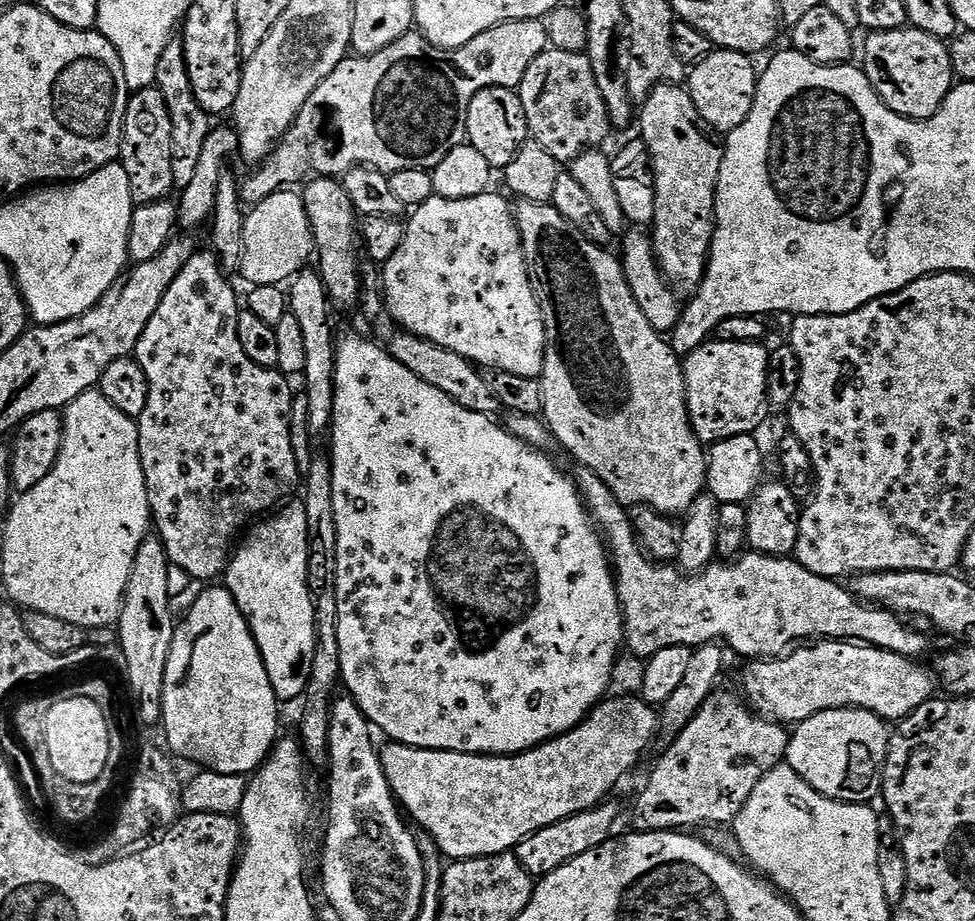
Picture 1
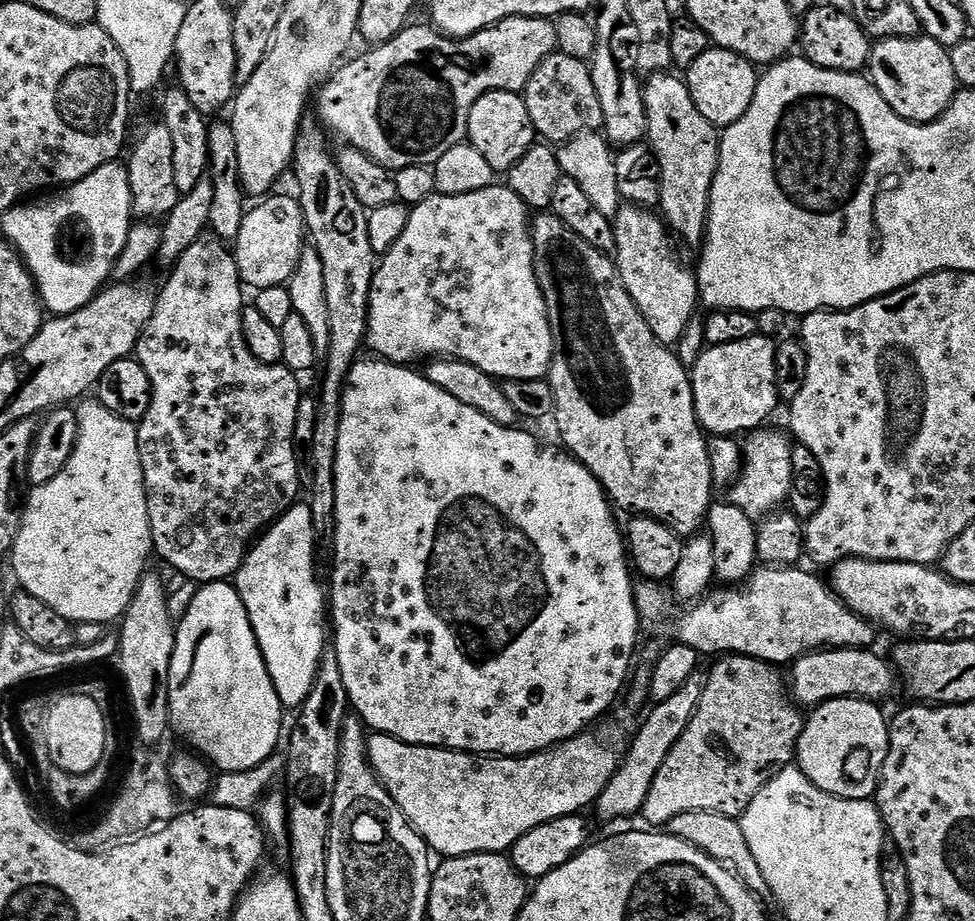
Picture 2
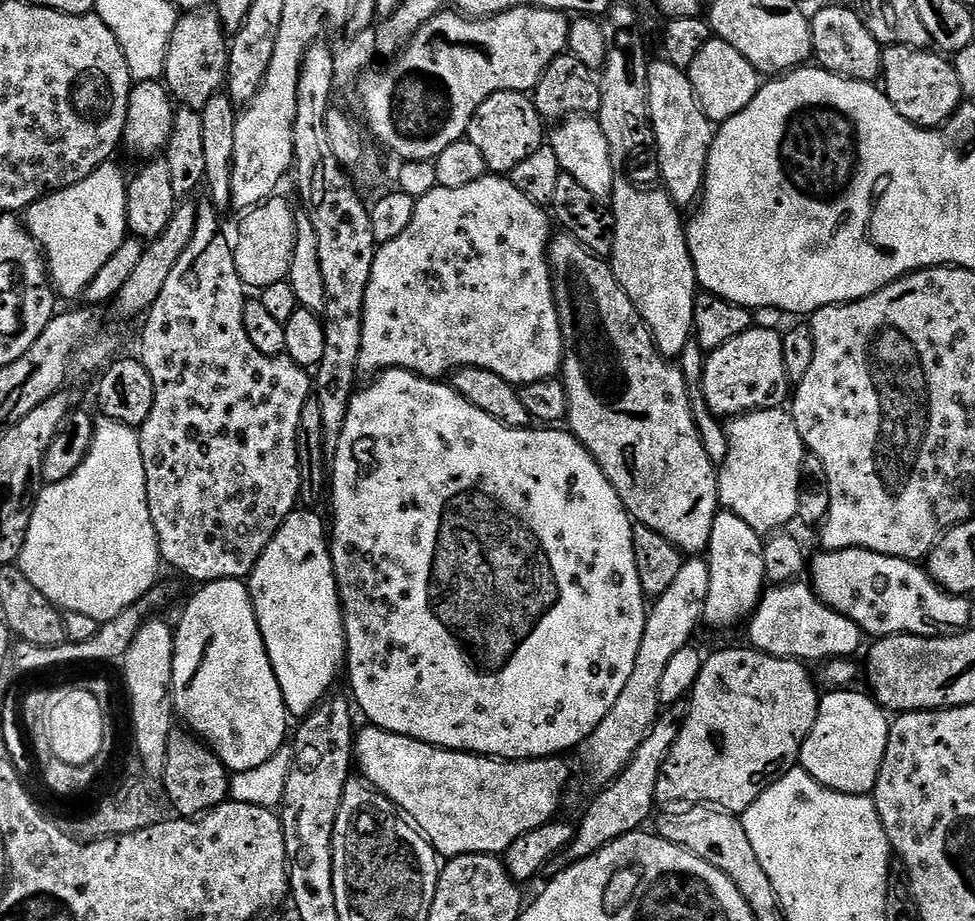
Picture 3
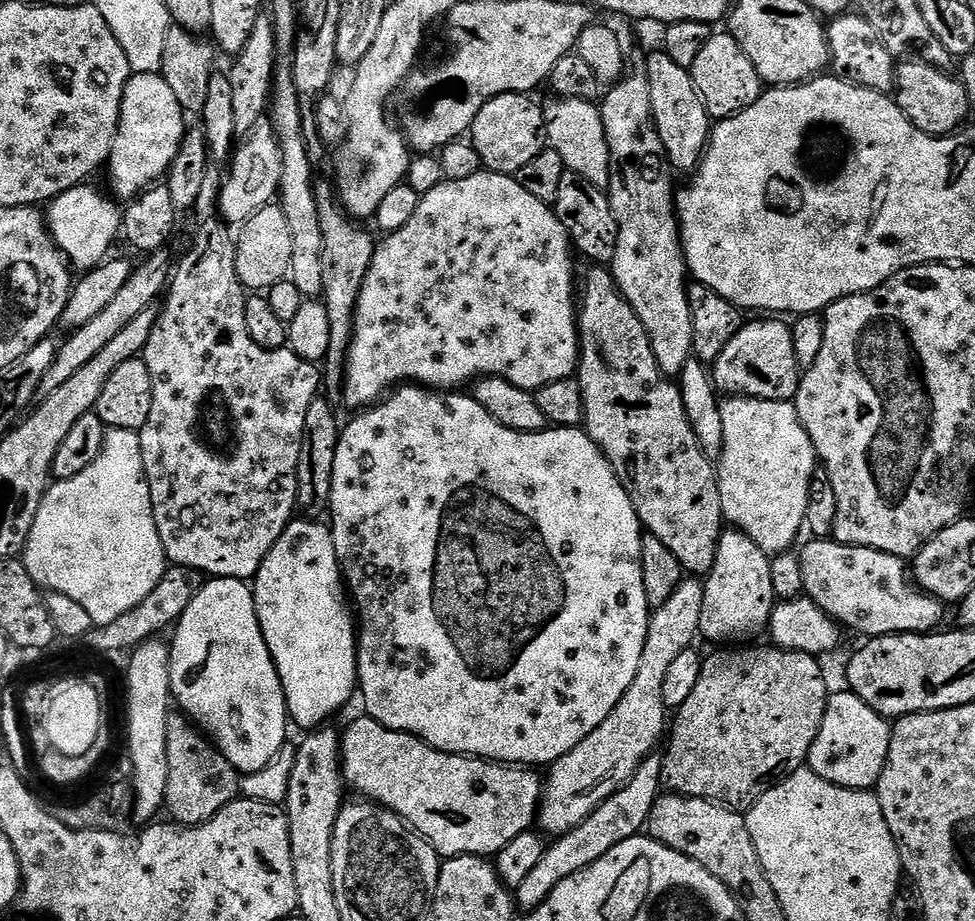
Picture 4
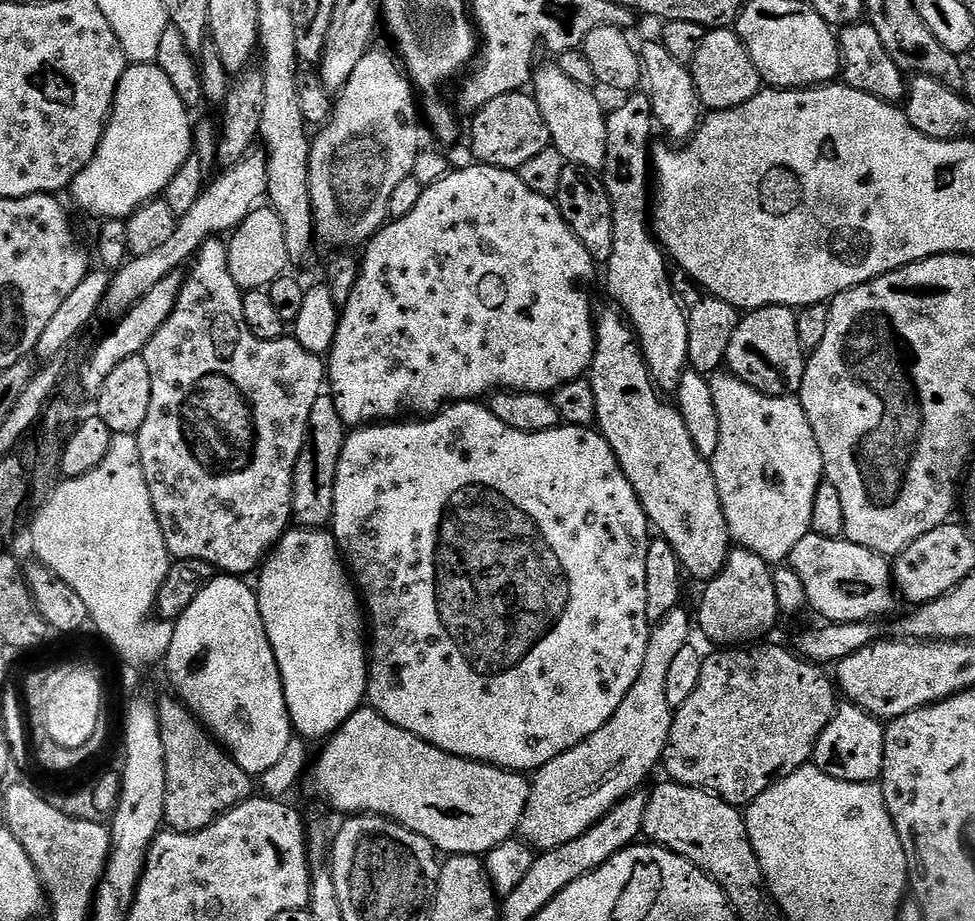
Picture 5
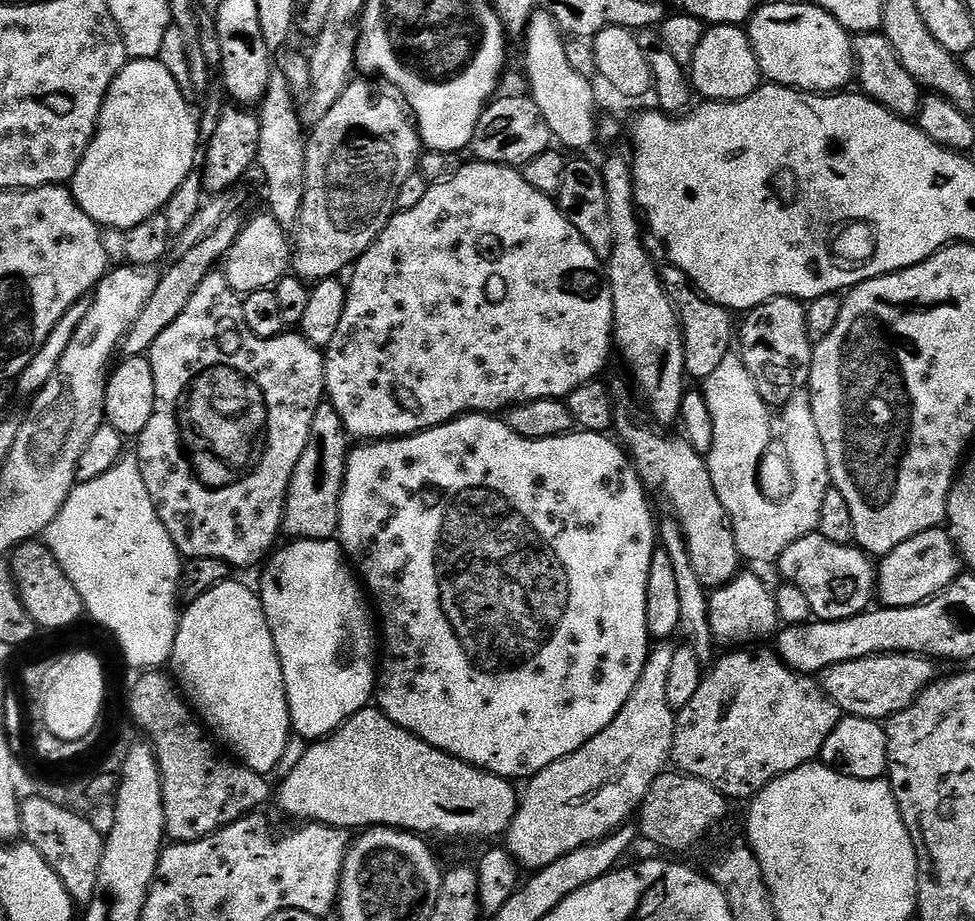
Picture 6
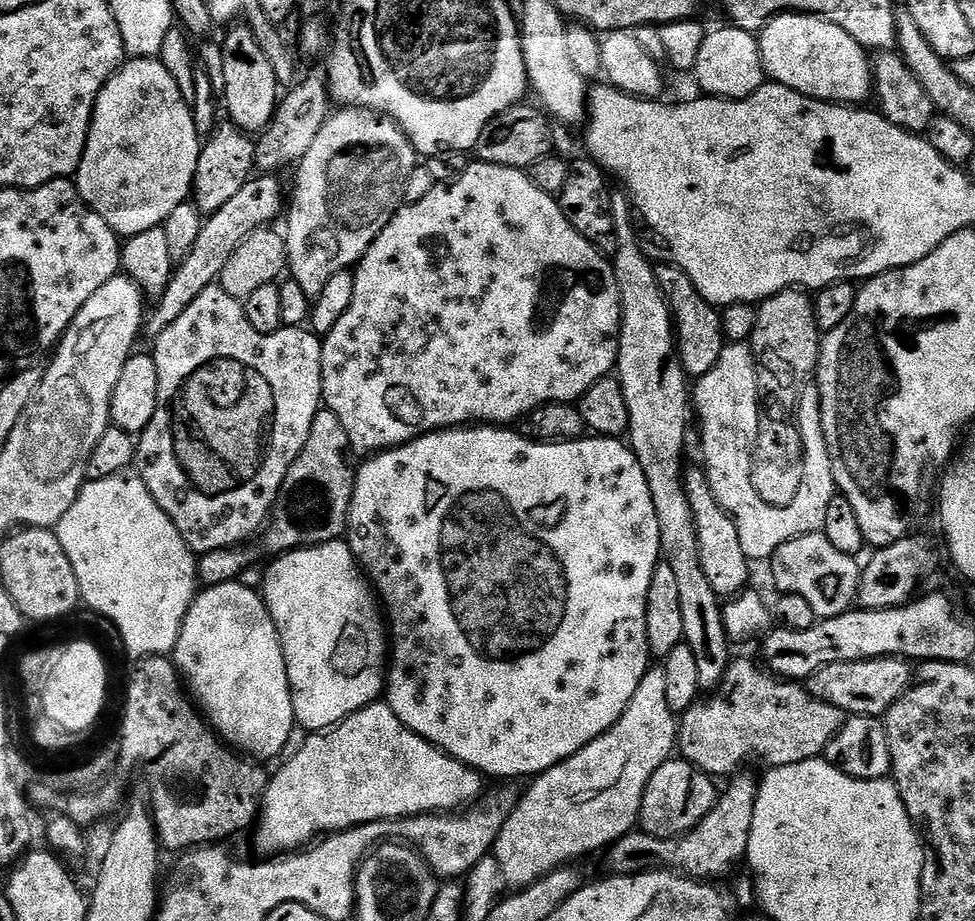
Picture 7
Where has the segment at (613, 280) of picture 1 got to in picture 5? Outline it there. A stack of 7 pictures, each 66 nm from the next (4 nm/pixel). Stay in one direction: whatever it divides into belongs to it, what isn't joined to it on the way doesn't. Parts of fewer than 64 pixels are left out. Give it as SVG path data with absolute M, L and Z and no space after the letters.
M611 311L601 316L599 313L595 317L596 349L592 355L592 365L586 373L586 379L592 383L594 390L595 427L606 438L610 450L614 450L622 474L626 474L630 486L634 486L634 494L648 515L649 525L655 531L656 528L660 531L657 532L659 539L674 546L674 554L678 554L681 569L691 579L693 576L701 582L712 581L726 566L728 554L734 545L726 514L722 510L722 498L718 498L718 486L714 482L711 463L702 454L698 454L698 446L694 446L694 441L686 431L686 422L682 422L682 414L675 403L668 401L667 404L664 401L667 399L652 383L652 376L640 353L640 343L636 340L631 324L619 311Z

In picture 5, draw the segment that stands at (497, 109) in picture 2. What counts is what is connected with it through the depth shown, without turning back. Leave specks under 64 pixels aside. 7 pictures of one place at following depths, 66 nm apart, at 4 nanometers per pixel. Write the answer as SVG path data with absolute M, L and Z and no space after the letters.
M527 91L502 94L502 98L486 102L486 106L482 106L471 120L470 145L479 163L519 170L529 158L542 154L542 150L550 147L550 130L546 126L546 118L542 118L542 110L538 110L535 95Z

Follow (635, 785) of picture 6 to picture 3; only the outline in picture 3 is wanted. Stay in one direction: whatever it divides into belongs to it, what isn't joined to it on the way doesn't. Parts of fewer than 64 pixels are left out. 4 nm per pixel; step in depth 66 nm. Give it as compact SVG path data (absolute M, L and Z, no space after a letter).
M685 559L682 571L676 575L670 590L655 597L653 604L656 605L647 609L648 621L644 627L642 642L638 645L638 658L634 658L634 671L618 697L618 702L614 702L613 708L610 709L610 714L602 718L594 734L590 734L578 749L578 755L588 767L588 780L593 784L593 789L608 787L618 774L622 774L622 770L634 758L648 731L656 724L656 718L662 711L658 698L658 682L662 682L662 674L670 658L674 658L678 650L693 643L692 635L704 619L709 587L710 570L707 559Z

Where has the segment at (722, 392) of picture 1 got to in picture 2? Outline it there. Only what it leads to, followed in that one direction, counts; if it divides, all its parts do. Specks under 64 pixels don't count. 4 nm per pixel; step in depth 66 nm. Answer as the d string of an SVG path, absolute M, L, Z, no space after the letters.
M763 334L742 338L742 342L726 342L705 347L696 357L696 365L690 370L694 390L694 410L701 428L712 436L739 437L739 432L751 434L772 416L776 404L781 403L780 391L776 389L776 344Z

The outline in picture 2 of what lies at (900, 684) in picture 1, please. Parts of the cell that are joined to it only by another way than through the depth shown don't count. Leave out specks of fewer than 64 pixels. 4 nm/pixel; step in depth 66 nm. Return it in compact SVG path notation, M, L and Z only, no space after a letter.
M829 648L818 652L808 652L791 665L790 696L797 705L815 706L827 700L837 700L855 696L858 700L884 702L898 684L898 676L887 659L875 656L875 651L867 648Z

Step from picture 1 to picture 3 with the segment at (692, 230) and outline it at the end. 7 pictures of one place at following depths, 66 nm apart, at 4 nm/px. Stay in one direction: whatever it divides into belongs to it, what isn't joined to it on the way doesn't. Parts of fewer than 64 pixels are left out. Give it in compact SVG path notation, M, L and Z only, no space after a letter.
M663 58L648 64L648 117L652 123L654 153L660 164L662 187L677 204L695 205L704 190L704 171L714 135L712 121L702 114L687 71Z

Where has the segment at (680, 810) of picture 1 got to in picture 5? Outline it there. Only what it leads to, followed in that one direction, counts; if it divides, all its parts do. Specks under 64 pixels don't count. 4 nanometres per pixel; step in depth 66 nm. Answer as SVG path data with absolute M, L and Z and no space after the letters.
M760 642L755 646L725 647L723 650L712 650L716 652L707 653L704 656L702 674L698 678L698 686L694 689L694 694L682 702L682 706L675 709L670 726L670 734L666 742L664 759L662 761L662 772L669 781L674 784L685 784L691 788L702 788L705 792L712 792L715 796L721 796L727 804L737 806L747 806L755 802L758 794L765 792L770 785L777 780L786 778L794 774L802 765L809 763L816 755L816 743L818 738L822 738L822 730L826 730L828 723L834 718L838 707L838 688L833 677L828 676L823 667L805 660L803 656L797 654L791 647L783 648L780 644L768 644L770 642Z

